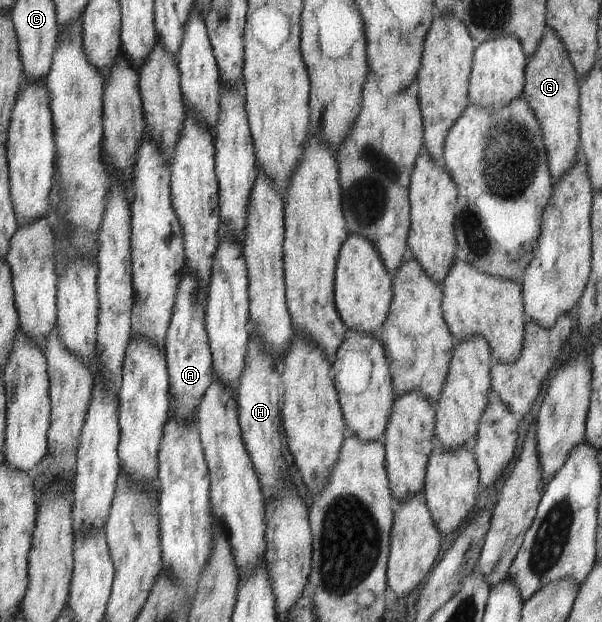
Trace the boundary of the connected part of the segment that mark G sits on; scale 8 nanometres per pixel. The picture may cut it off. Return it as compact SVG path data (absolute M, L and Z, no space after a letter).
M549 29L538 43L533 55L527 56L525 99L531 99L531 107L535 107L535 115L539 115L539 123L543 123L543 139L547 139L548 171L552 183L558 182L575 165L577 153L577 85L575 73L565 45Z

